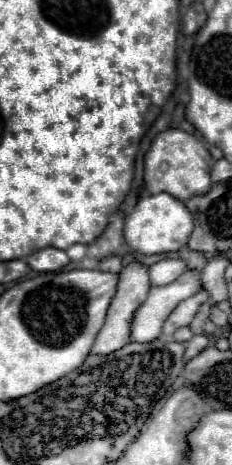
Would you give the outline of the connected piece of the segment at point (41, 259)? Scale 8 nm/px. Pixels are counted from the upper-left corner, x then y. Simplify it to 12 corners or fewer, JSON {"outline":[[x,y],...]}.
{"outline":[[43,248],[25,262],[35,272],[57,272],[69,262],[65,250]]}

